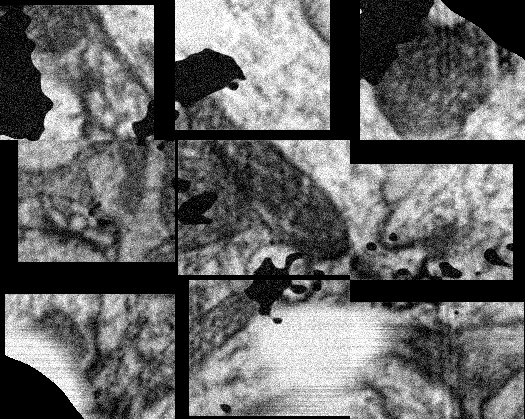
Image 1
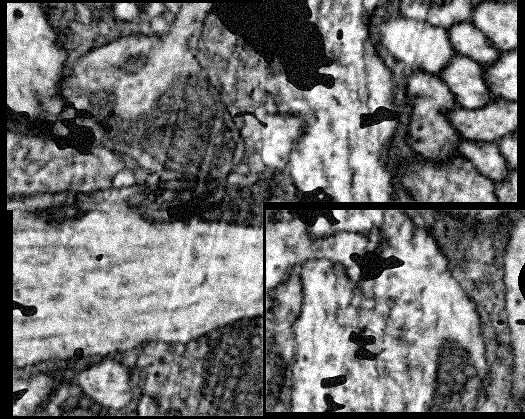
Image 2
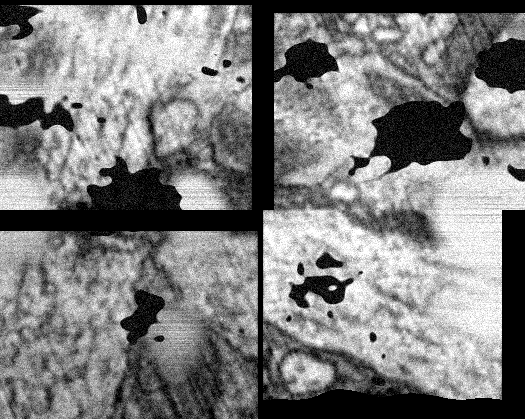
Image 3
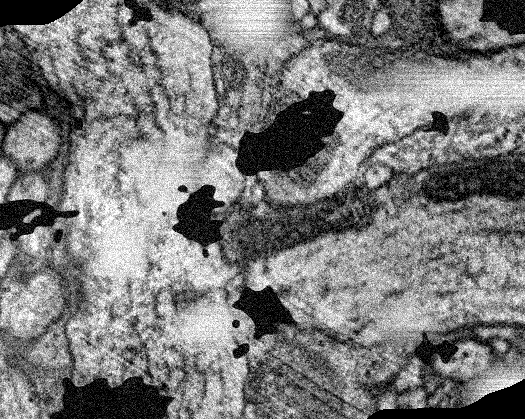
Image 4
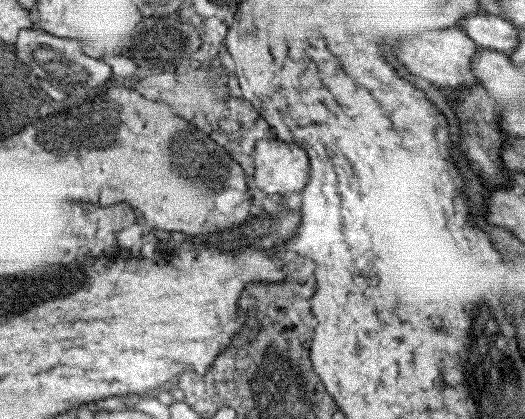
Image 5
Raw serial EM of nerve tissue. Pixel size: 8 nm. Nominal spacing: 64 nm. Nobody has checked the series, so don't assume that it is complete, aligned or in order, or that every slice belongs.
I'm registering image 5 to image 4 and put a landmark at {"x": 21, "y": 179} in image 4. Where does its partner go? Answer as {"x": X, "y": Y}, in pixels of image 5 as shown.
{"x": 458, "y": 79}

